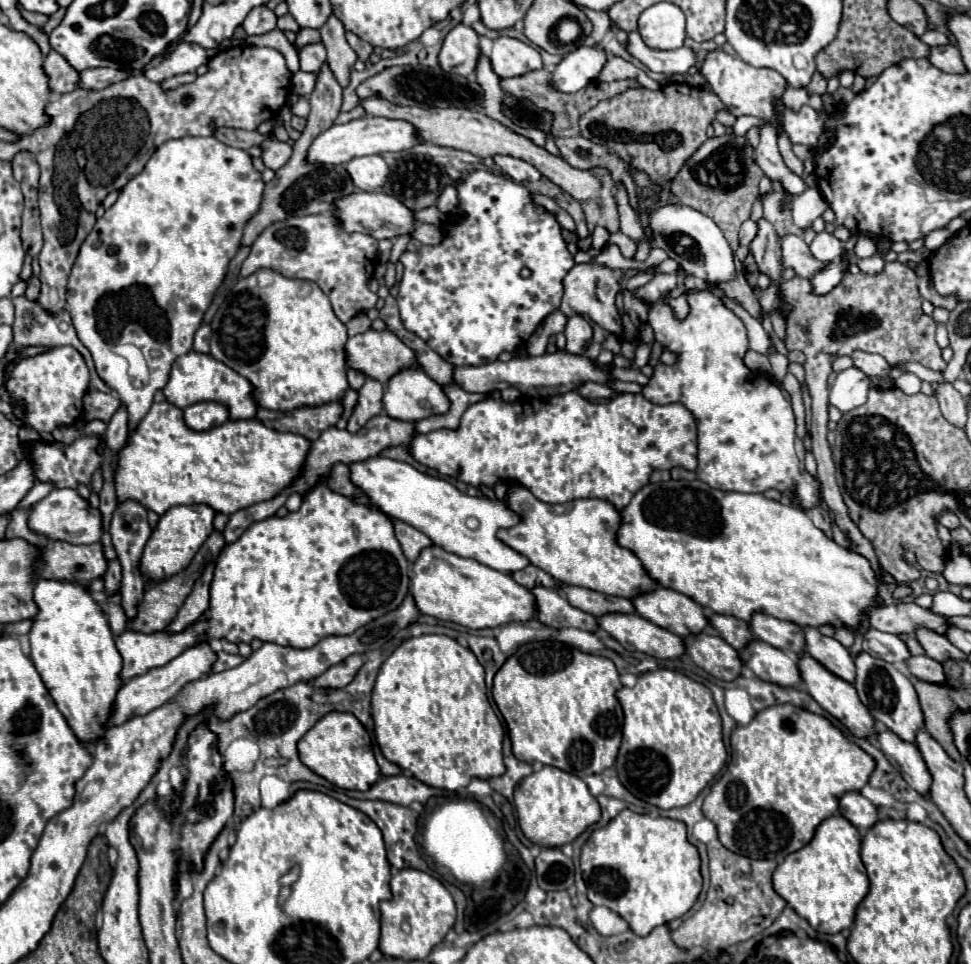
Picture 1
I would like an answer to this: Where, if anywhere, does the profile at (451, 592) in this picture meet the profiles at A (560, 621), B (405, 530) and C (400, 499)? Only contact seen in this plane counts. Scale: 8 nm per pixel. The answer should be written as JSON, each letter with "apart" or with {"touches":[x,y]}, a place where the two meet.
{"A":{"touches":[534,601]},"B":{"touches":[420,551]},"C":{"touches":[470,558]}}

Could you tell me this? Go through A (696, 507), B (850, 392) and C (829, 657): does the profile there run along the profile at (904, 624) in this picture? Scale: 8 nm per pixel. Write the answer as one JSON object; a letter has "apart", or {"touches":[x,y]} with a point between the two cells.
{"A":{"touches":[870,610]},"B":"apart","C":"apart"}

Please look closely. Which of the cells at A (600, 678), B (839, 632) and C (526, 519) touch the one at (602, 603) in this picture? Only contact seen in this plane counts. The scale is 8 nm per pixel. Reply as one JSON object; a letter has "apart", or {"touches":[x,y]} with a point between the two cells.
{"A":"apart","B":"apart","C":{"touches":[593,589]}}

